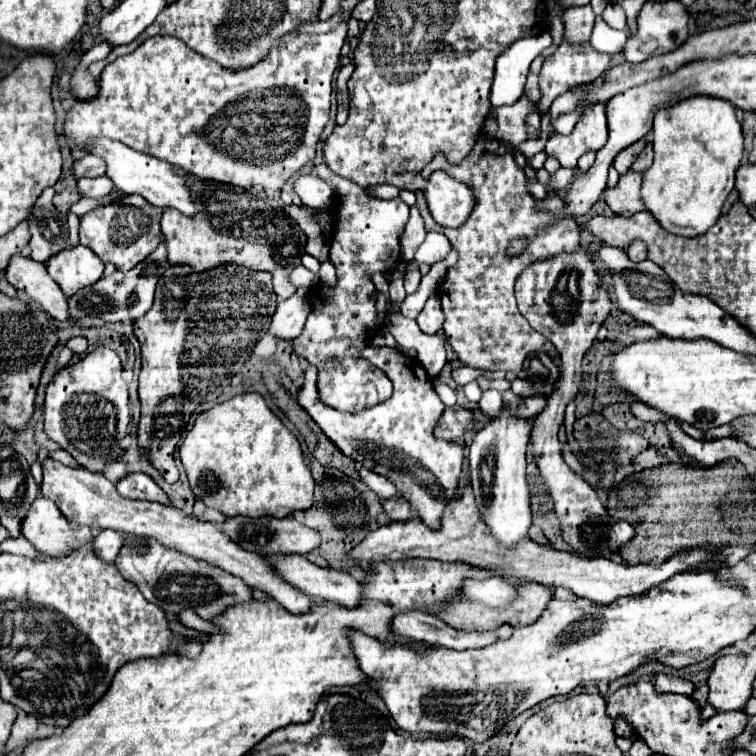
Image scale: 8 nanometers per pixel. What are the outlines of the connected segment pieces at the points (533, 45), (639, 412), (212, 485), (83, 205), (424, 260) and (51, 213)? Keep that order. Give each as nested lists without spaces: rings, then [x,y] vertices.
[[[544,32],[540,36],[516,40],[506,52],[498,56],[490,94],[490,102],[494,108],[514,104],[522,96],[532,60],[548,46],[550,46],[550,34]]]
[[[632,398],[632,412],[634,412],[634,416],[638,416],[640,420],[660,420],[660,422],[664,422],[668,416],[664,416],[662,412],[658,412],[658,410],[654,410],[654,408],[648,408],[646,404],[642,404],[642,402],[638,402],[636,398]]]
[[[258,392],[234,396],[222,404],[216,404],[212,410],[198,414],[178,454],[194,496],[202,500],[208,508],[216,508],[226,516],[284,518],[294,510],[306,510],[312,506],[314,478],[302,458],[300,442],[282,424],[282,420],[268,408],[266,400]]]
[[[82,198],[82,200],[78,200],[78,202],[76,202],[76,206],[74,206],[74,208],[70,208],[70,212],[72,212],[72,214],[76,214],[76,216],[84,216],[86,212],[90,212],[90,208],[96,208],[98,204],[102,204],[102,202],[100,202],[100,200]]]
[[[428,232],[426,240],[418,246],[414,258],[407,264],[415,264],[416,266],[420,266],[420,264],[436,264],[436,262],[440,262],[440,260],[444,260],[448,256],[450,248],[452,246],[450,246],[450,242],[448,242],[448,238],[444,234]]]
[[[46,188],[40,198],[34,202],[28,214],[30,222],[30,250],[32,258],[46,262],[50,256],[66,248],[68,242],[68,224],[66,214],[54,208],[54,188]]]

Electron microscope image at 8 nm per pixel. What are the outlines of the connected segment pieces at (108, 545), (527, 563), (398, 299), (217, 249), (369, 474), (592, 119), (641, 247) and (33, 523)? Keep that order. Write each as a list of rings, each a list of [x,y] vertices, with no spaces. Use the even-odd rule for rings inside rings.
[[[102,530],[102,532],[94,538],[94,548],[98,550],[98,556],[102,556],[104,560],[114,560],[116,554],[120,552],[120,546],[122,546],[120,532]]]
[[[470,480],[464,496],[456,498],[446,506],[446,512],[442,514],[442,528],[430,530],[422,526],[420,518],[410,518],[406,522],[394,522],[388,526],[382,526],[374,532],[370,532],[354,550],[346,554],[346,560],[358,562],[358,564],[374,564],[382,560],[404,560],[404,558],[434,558],[442,562],[466,562],[470,566],[478,568],[492,568],[500,570],[508,576],[538,582],[544,586],[562,586],[572,590],[576,596],[590,598],[592,602],[614,602],[622,596],[636,596],[642,594],[642,590],[650,590],[654,586],[660,586],[668,578],[672,578],[676,572],[682,572],[686,566],[694,566],[698,562],[710,560],[712,570],[722,564],[720,558],[712,556],[704,550],[692,550],[690,554],[676,554],[660,568],[648,566],[648,564],[636,564],[636,566],[624,566],[610,558],[580,558],[570,552],[558,552],[554,548],[540,546],[532,542],[530,538],[522,540],[512,550],[500,550],[496,540],[490,536],[486,524],[478,518],[474,494]]]
[[[403,277],[389,283],[389,298],[391,302],[401,303],[406,295]]]
[[[186,174],[190,198],[198,210],[194,216],[166,208],[162,214],[162,234],[170,264],[190,264],[196,272],[220,264],[240,264],[252,270],[272,272],[272,284],[278,298],[288,298],[296,288],[288,282],[288,272],[300,264],[306,246],[306,234],[284,212],[284,204],[266,196],[264,190],[242,190],[222,182],[210,182]],[[290,244],[290,246],[288,246]],[[294,244],[294,246],[292,246]]]
[[[362,468],[362,470],[360,470],[360,478],[362,478],[362,482],[364,482],[374,494],[378,495],[380,500],[390,499],[398,494],[398,490],[396,490],[396,486],[394,486],[392,482],[388,482],[386,478],[382,478],[380,474],[376,474],[376,472],[372,472],[372,470]]]
[[[606,104],[586,106],[580,122],[574,126],[572,134],[554,134],[546,142],[546,154],[556,158],[564,168],[576,168],[576,162],[586,152],[598,152],[608,140]]]
[[[632,242],[628,246],[628,256],[632,262],[642,262],[648,256],[648,246],[644,242]]]
[[[42,496],[32,502],[26,518],[22,520],[20,532],[34,544],[34,548],[50,556],[66,554],[66,550],[92,538],[88,526],[76,530],[70,528],[58,506]]]

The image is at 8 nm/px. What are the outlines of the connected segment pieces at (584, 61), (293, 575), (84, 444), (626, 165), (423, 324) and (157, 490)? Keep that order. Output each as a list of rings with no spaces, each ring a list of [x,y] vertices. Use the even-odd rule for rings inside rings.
[[[564,40],[558,50],[554,54],[550,54],[546,60],[544,60],[544,66],[540,70],[540,92],[542,92],[542,98],[538,102],[538,112],[540,114],[546,114],[550,104],[564,92],[572,90],[574,86],[580,86],[580,84],[590,84],[592,80],[596,80],[602,72],[606,72],[610,66],[610,54],[604,54],[604,52],[598,52],[594,50],[588,42],[582,44],[582,46],[574,46],[570,44],[568,40]]]
[[[278,556],[272,558],[274,568],[282,574],[282,578],[286,578],[292,586],[308,592],[310,596],[314,596],[316,600],[330,600],[330,602],[338,602],[340,606],[346,608],[356,608],[362,602],[362,594],[364,594],[364,584],[360,580],[356,580],[354,576],[350,576],[348,572],[340,572],[340,570],[332,570],[332,568],[322,568],[312,564],[306,556]]]
[[[96,348],[76,364],[66,366],[46,390],[44,428],[48,438],[58,442],[90,472],[104,472],[122,456],[122,440],[128,436],[128,424],[128,384],[122,380],[120,358],[110,348]]]
[[[638,140],[634,144],[630,144],[628,148],[624,148],[622,152],[618,152],[618,156],[614,158],[614,168],[620,172],[620,174],[626,174],[630,170],[630,164],[634,162],[634,158],[646,148],[646,140]]]
[[[432,296],[428,298],[424,310],[420,312],[420,316],[416,318],[420,330],[440,330],[442,324],[444,324],[444,314],[442,314],[442,308],[440,308],[440,302],[438,302],[438,296]]]
[[[134,472],[124,476],[122,480],[116,482],[116,490],[124,496],[124,498],[134,498],[134,500],[152,500],[152,502],[164,502],[170,504],[170,500],[166,498],[166,494],[162,492],[162,488],[148,476],[142,472]]]

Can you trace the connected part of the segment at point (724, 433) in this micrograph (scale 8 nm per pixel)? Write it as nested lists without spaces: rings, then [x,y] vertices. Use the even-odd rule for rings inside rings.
[[[725,424],[720,427],[712,428],[705,431],[706,440],[720,439],[724,437],[733,437],[734,432],[730,424]]]

